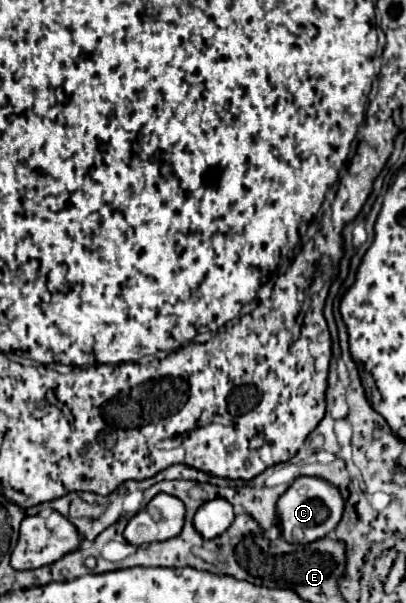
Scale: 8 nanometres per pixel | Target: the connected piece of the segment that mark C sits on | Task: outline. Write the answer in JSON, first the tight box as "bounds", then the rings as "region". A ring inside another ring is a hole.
{"bounds":[277,476,343,544],"region":[[[299,476],[289,490],[277,502],[279,524],[283,528],[283,538],[293,544],[307,544],[327,536],[339,524],[343,516],[343,498],[337,486],[317,476]]]}

